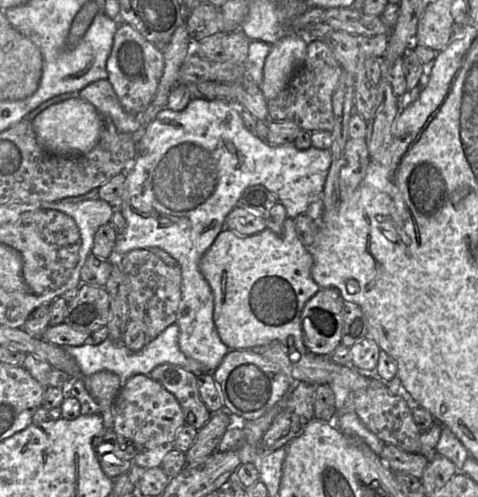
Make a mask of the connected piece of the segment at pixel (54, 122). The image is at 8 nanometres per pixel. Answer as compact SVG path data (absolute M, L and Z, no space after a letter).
M78 97L51 104L32 120L32 127L38 144L56 155L78 155L92 150L100 140L101 120L96 108Z

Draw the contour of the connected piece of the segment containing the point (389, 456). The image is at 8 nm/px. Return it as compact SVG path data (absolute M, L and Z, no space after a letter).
M385 444L379 457L394 473L407 473L419 479L429 462L421 453L409 453L392 444Z

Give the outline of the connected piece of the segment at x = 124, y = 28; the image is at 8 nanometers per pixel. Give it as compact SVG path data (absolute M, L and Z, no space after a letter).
M119 23L107 59L107 80L113 87L123 109L140 115L154 98L164 71L163 52L147 41L137 30L126 23Z

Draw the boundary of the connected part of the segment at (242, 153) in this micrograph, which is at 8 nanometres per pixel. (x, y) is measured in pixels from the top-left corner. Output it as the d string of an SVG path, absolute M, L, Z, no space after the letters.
M192 99L182 111L167 108L160 111L136 144L136 156L125 173L124 188L119 200L119 209L126 220L126 227L117 237L113 257L121 258L134 249L158 247L176 259L182 275L177 320L139 351L132 351L122 340L111 338L100 344L87 341L80 346L61 346L75 359L84 377L109 370L119 376L123 386L130 377L137 374L149 375L155 367L164 363L179 366L196 376L212 373L230 349L222 342L214 324L214 297L199 270L199 262L225 228L227 215L236 207L244 190L255 185L264 186L275 194L278 202L284 205L287 217L292 219L307 212L313 203L322 200L324 184L332 163L330 149L311 146L299 150L294 143L278 146L262 141L245 127L241 110L243 109L235 102Z

